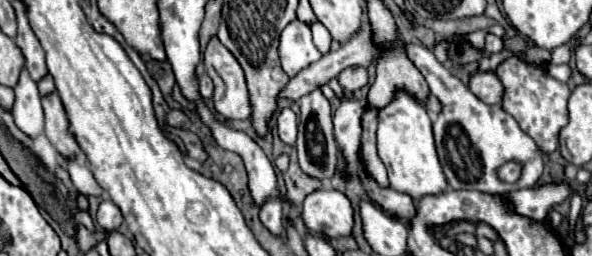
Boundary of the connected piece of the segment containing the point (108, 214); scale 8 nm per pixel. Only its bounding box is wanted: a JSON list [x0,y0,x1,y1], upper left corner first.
[97,198,123,232]

